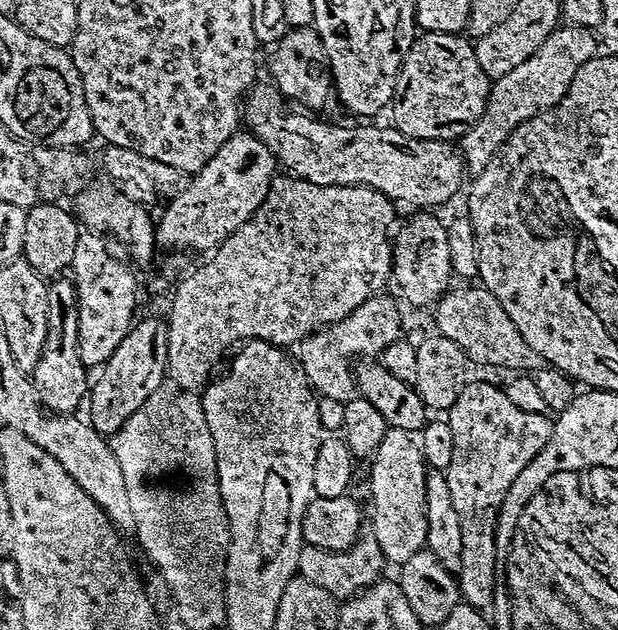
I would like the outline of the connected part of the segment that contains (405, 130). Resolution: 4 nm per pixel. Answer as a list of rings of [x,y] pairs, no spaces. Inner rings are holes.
[[[419,34],[398,74],[392,104],[393,126],[409,139],[457,140],[486,111],[491,86],[484,69],[480,69],[480,61],[476,61],[474,43],[469,38],[461,34]]]

